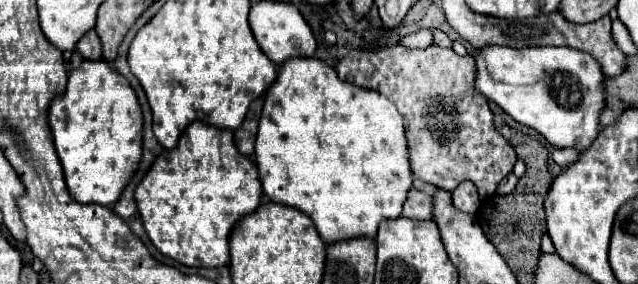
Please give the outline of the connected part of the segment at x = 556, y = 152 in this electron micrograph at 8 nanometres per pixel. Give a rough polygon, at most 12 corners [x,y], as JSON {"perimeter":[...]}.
{"perimeter":[[550,149],[550,157],[560,165],[568,167],[578,159],[576,149]]}

